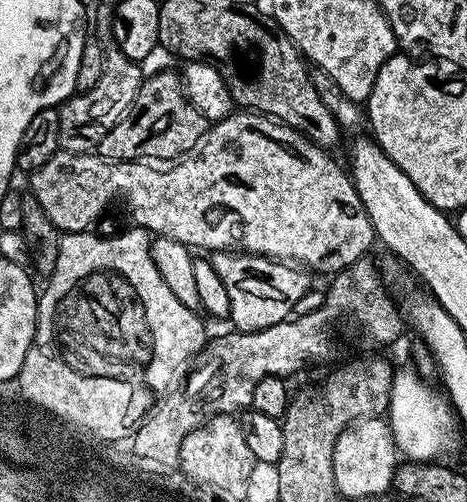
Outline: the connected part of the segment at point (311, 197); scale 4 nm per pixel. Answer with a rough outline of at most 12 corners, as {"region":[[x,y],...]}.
{"region":[[234,111],[156,169],[58,151],[28,188],[62,234],[122,197],[197,251],[321,275],[375,234],[352,176]]}

